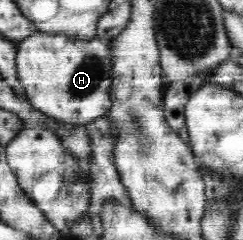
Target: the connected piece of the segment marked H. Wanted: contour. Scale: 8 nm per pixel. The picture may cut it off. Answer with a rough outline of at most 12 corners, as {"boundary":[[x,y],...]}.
{"boundary":[[113,41],[17,42],[23,97],[85,125],[112,108]]}

